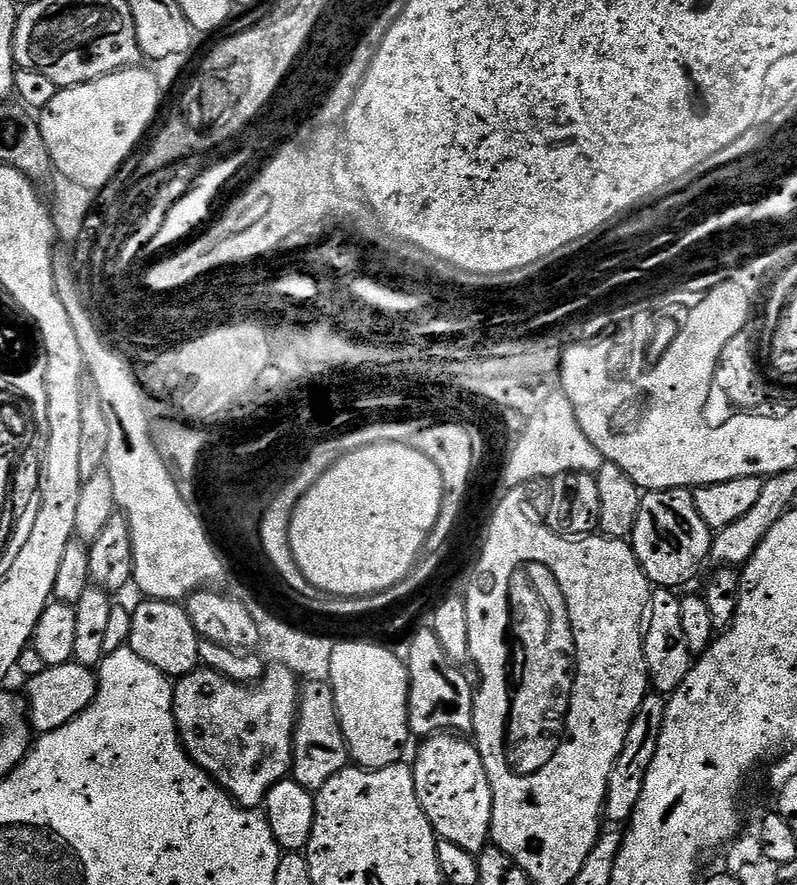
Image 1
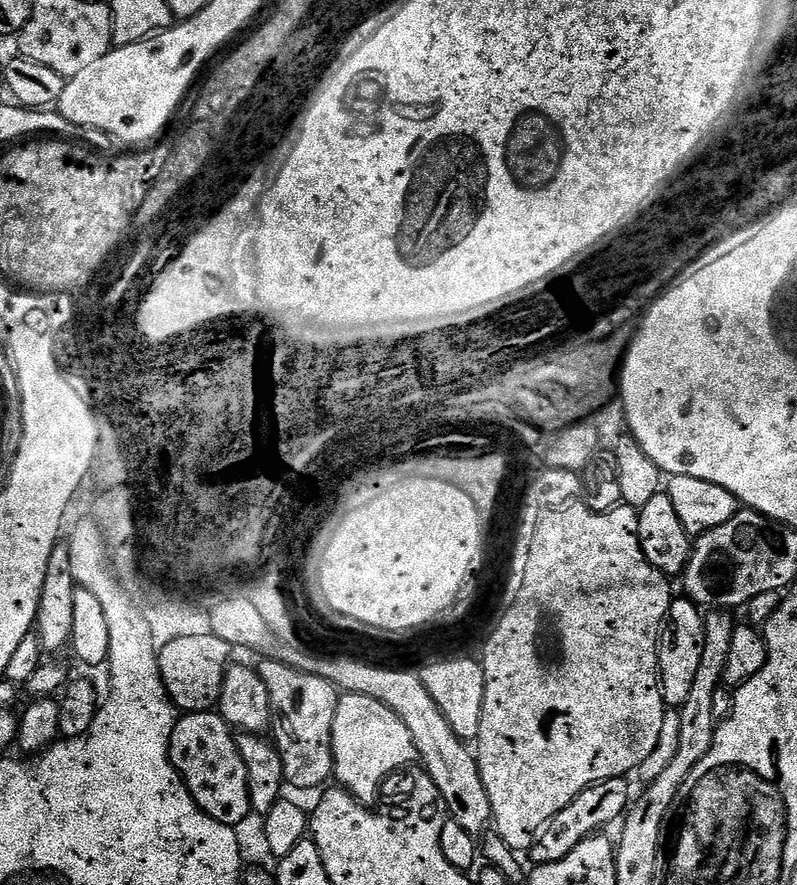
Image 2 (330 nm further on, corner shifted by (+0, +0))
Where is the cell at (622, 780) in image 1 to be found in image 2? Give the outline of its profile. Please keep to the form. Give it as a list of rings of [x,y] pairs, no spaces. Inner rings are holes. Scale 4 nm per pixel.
[[[624,778],[604,780],[602,783],[588,788],[582,794],[578,794],[578,798],[574,798],[574,802],[570,802],[570,806],[558,810],[558,814],[554,814],[554,818],[536,833],[530,849],[531,863],[538,865],[558,862],[562,858],[566,858],[566,854],[570,854],[570,850],[574,850],[574,846],[578,846],[589,836],[603,833],[607,824],[614,823],[616,819],[617,823],[630,807],[628,782]]]

